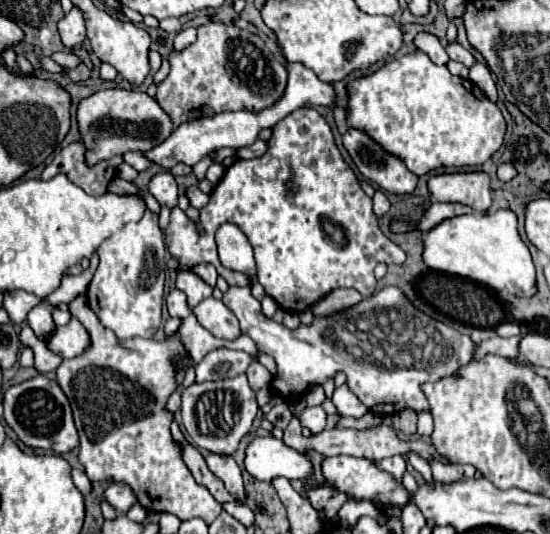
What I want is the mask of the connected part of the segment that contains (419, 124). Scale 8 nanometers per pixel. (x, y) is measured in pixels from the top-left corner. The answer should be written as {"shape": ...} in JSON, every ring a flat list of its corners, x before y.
{"shape":[[419,50,387,62,367,78,353,80,347,120,351,126,367,130,417,176,437,166,479,166,501,148,505,136,499,108,471,80,453,76,447,66,437,66]]}

